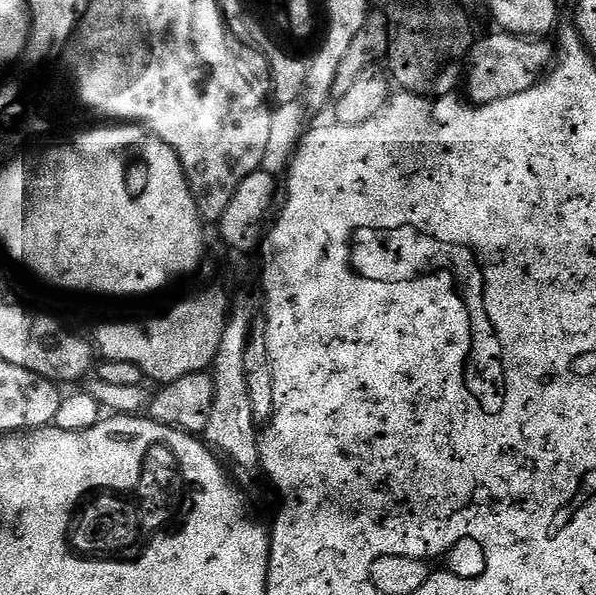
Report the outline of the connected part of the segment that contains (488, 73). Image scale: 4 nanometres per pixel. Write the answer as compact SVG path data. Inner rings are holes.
M494 31L488 37L474 42L469 54L469 69L471 74L467 77L467 89L471 92L470 100L476 105L493 103L497 99L509 99L509 95L521 95L521 91L529 91L538 81L547 76L553 65L553 45L550 40L538 37L520 37L518 33L505 33Z

